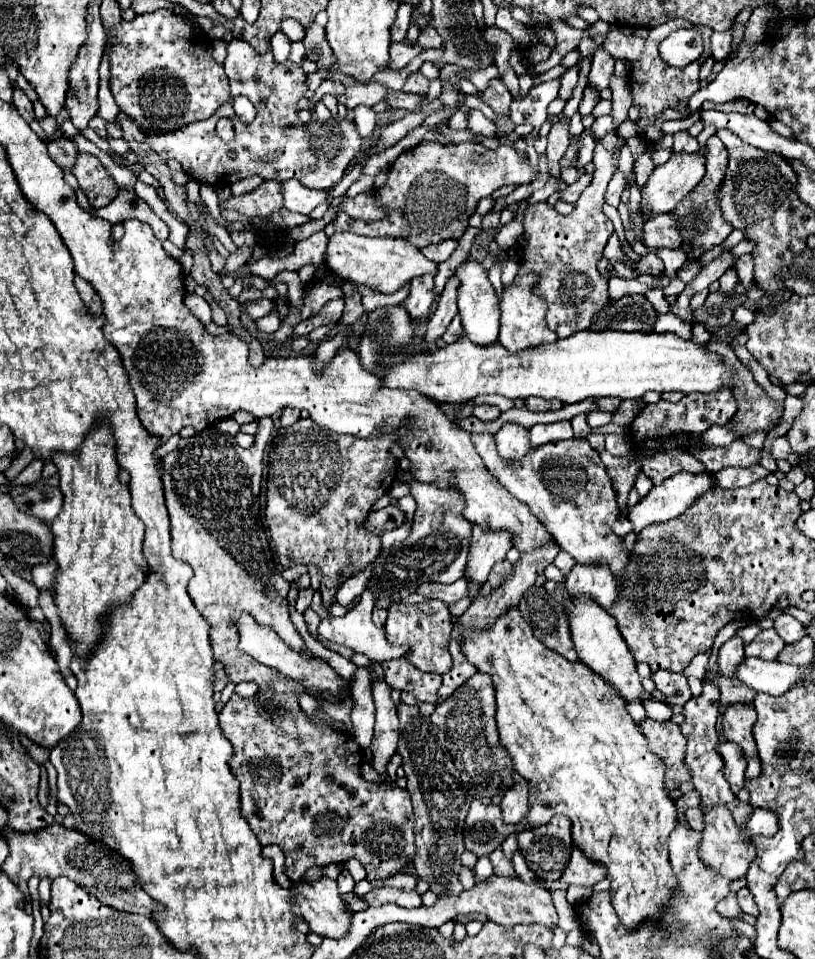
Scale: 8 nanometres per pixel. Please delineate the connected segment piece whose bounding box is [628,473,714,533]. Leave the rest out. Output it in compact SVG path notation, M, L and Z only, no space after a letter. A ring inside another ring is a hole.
M678 473L678 475L670 477L670 479L666 479L664 483L654 485L650 489L650 493L646 497L642 497L640 503L634 505L628 511L628 519L632 523L632 531L634 533L640 533L646 525L664 523L664 521L670 521L670 519L682 515L702 493L706 493L712 487L714 487L714 479L710 477L710 473L700 473L700 475L694 475L694 473Z

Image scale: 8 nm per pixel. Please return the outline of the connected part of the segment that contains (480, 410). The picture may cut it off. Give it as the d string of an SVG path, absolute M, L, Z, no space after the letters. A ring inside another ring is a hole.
M478 405L474 407L474 417L478 417L480 421L494 421L500 417L500 409L492 407L492 405Z

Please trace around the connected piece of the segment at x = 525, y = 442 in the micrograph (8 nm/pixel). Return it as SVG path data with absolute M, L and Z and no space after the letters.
M504 423L496 433L498 453L504 459L520 459L530 451L530 435L528 429L516 423Z

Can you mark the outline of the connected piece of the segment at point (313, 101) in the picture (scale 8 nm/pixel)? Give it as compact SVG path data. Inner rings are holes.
M326 79L324 80L320 86L317 88L317 90L315 91L315 94L313 96L313 98L311 98L310 101L310 106L311 107L315 107L315 105L322 101L322 98L327 95L327 94L331 94L333 96L337 96L336 94L336 86L337 84L342 84L337 80L334 79Z

